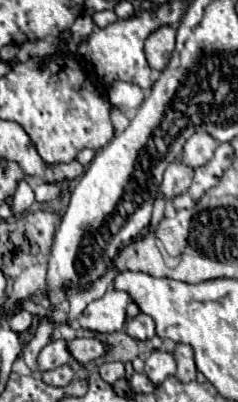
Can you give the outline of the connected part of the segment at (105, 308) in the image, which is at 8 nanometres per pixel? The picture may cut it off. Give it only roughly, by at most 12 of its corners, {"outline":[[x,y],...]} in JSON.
{"outline":[[107,290],[79,314],[81,328],[115,332],[125,326],[129,296]]}

